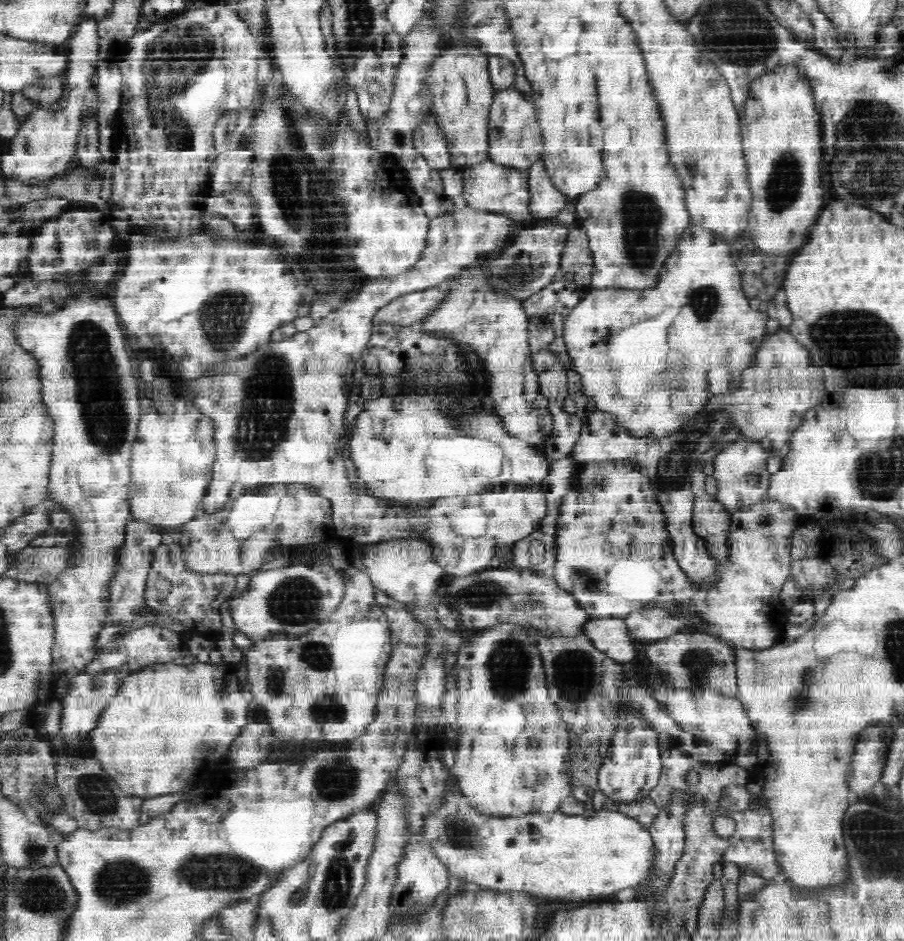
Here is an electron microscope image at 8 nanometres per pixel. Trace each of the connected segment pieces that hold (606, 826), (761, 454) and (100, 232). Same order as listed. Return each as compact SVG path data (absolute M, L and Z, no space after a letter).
M447 792L446 800L441 806L441 809L430 815L425 820L426 832L425 835L431 840L431 846L437 850L438 856L444 862L444 865L449 868L452 877L459 877L466 882L474 882L478 885L483 885L486 890L496 889L496 892L508 892L510 890L523 890L524 892L533 892L533 894L542 894L542 896L552 896L552 898L566 898L566 900L578 900L578 898L598 898L598 896L613 897L615 893L624 890L624 888L642 887L651 885L654 881L661 879L658 866L658 849L657 844L652 838L648 826L644 826L637 818L632 818L629 814L624 814L618 810L595 810L591 813L582 813L581 815L566 815L559 810L553 813L536 813L521 816L520 818L511 819L494 819L486 815L481 815L472 809L466 800L462 800L460 792Z
M746 438L730 443L715 456L713 476L717 480L718 489L715 498L726 507L728 512L733 514L766 500L771 479L771 474L766 469L768 457L769 454L766 454L766 450L758 443L750 442Z
M72 210L46 222L32 238L32 250L26 260L26 278L52 280L60 272L84 270L90 260L95 260L98 254L106 252L112 242L112 234L112 226L98 210Z

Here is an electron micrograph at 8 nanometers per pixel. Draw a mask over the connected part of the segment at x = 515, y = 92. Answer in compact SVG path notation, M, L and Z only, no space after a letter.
M513 86L493 96L489 120L489 158L494 162L518 169L529 169L544 154L543 131L539 112L533 99Z

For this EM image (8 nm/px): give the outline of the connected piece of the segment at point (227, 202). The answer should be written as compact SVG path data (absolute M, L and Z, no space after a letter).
M242 190L234 196L230 196L230 194L228 196L226 194L224 196L210 194L206 198L206 206L208 206L208 210L222 212L224 216L232 218L236 228L240 228L242 232L250 232L252 220L254 220L254 208L252 208L250 198Z

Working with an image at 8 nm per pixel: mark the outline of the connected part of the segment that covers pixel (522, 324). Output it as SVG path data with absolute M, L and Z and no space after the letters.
M468 268L438 312L422 321L418 328L474 348L490 374L489 393L508 434L533 446L544 444L551 437L553 414L549 400L541 393L537 370L534 370L529 322L522 303L512 297L492 294L486 290L484 280L474 276L474 268Z

